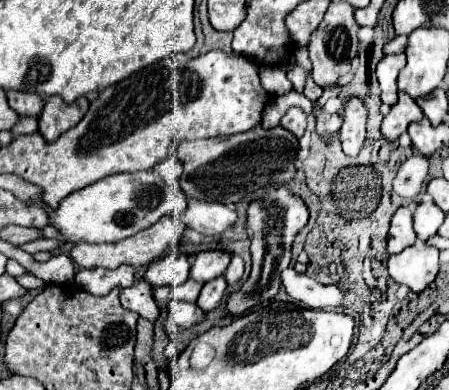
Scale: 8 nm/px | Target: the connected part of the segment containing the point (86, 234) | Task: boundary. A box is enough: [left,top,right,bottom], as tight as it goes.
[50,169,188,243]

